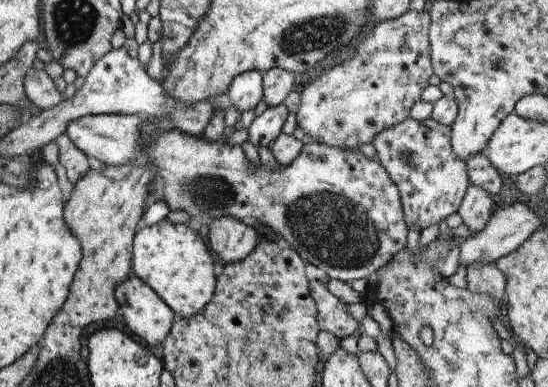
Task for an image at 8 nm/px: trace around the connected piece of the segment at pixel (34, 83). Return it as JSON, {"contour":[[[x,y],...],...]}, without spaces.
{"contour":[[[29,69],[23,80],[26,98],[41,110],[47,110],[63,101],[63,94],[58,93],[53,80],[44,70]]]}

